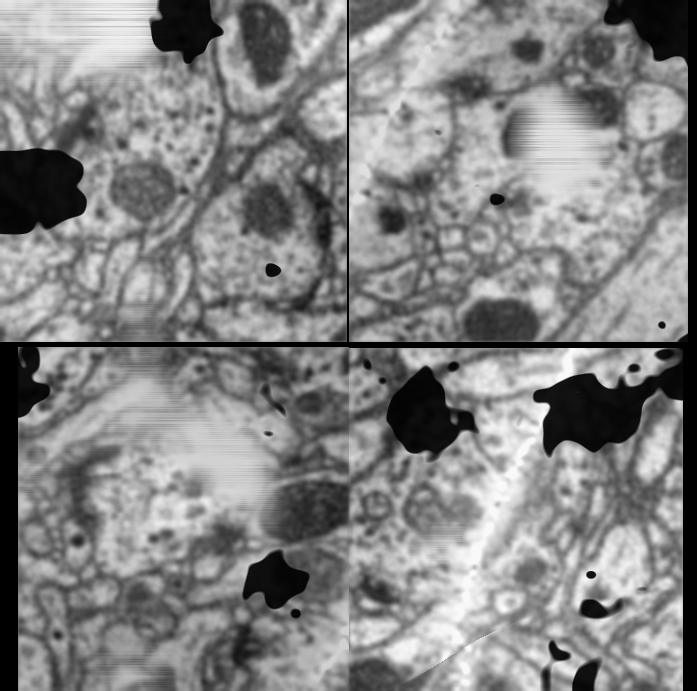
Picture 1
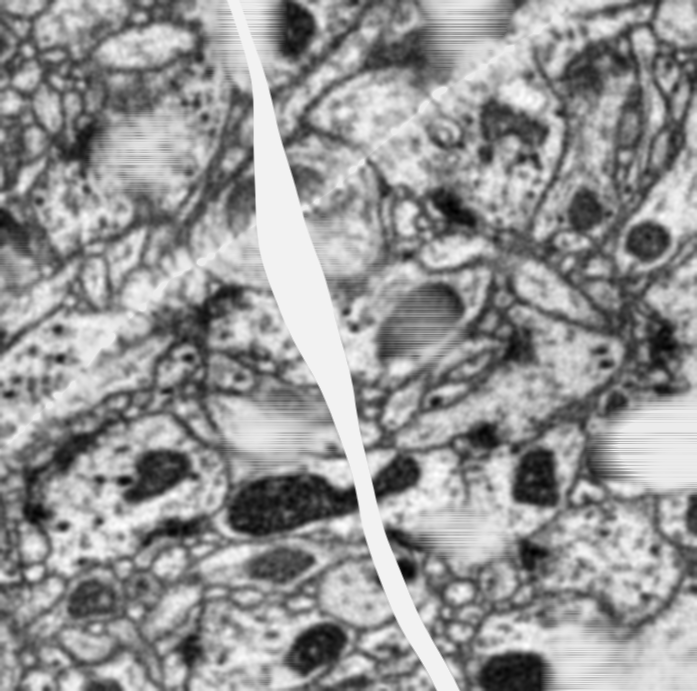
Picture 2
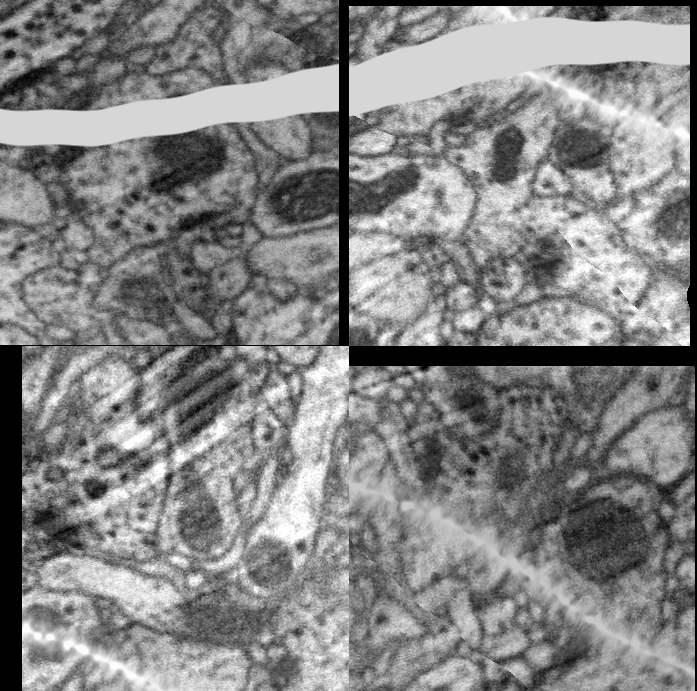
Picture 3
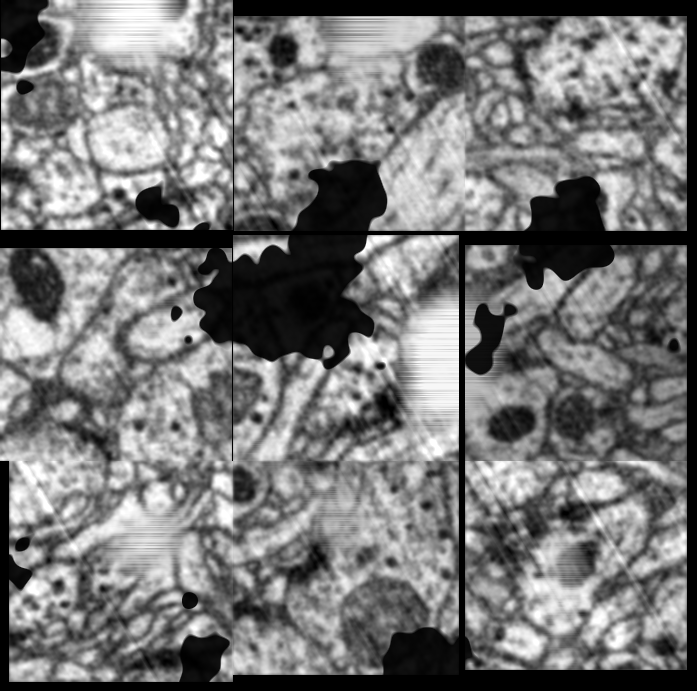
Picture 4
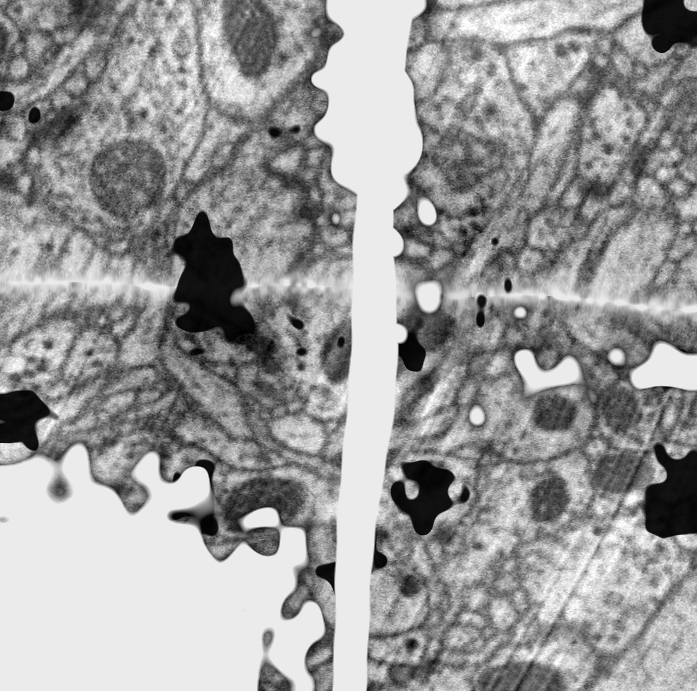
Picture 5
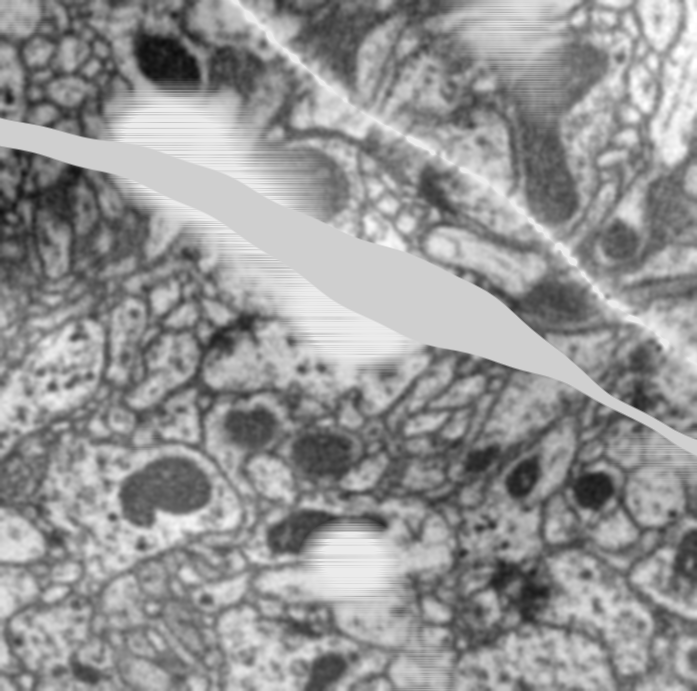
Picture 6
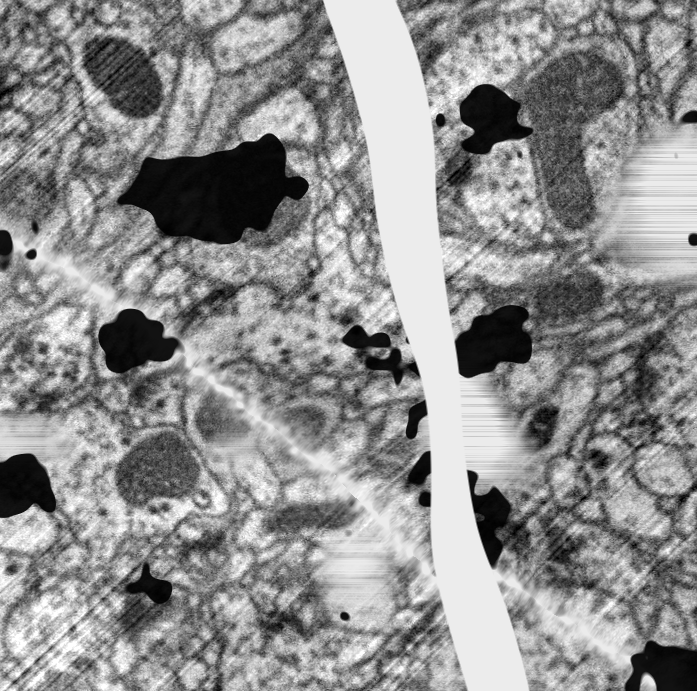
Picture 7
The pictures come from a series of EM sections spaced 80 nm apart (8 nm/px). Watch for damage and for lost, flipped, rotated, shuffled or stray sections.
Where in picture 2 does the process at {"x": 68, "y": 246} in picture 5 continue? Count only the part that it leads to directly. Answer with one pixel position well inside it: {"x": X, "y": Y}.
{"x": 94, "y": 279}

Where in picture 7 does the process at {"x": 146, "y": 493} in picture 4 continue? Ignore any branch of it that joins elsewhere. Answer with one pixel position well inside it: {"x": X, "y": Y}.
{"x": 138, "y": 274}

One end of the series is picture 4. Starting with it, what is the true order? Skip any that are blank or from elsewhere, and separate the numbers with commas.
4, 5, 1, 2, 3, 6, 7

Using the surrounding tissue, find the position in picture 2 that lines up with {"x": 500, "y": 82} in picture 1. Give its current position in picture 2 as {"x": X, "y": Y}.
{"x": 512, "y": 434}

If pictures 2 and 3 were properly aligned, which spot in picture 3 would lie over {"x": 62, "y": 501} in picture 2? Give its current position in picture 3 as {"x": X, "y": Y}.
{"x": 100, "y": 188}

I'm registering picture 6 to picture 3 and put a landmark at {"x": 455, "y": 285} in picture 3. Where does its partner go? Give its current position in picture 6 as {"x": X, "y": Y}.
{"x": 434, "y": 624}

